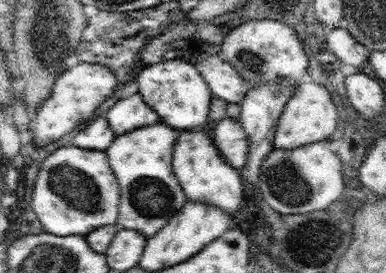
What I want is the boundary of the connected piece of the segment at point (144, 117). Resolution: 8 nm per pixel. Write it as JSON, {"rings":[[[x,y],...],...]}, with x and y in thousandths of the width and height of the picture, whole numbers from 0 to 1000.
{"rings":[[[337,348],[326,363],[311,363],[280,414],[280,451],[295,473],[295,487],[316,495],[342,480],[347,465],[373,465],[373,458],[399,458],[409,451],[409,421],[378,392],[378,377],[368,370],[368,355],[358,348]]]}

